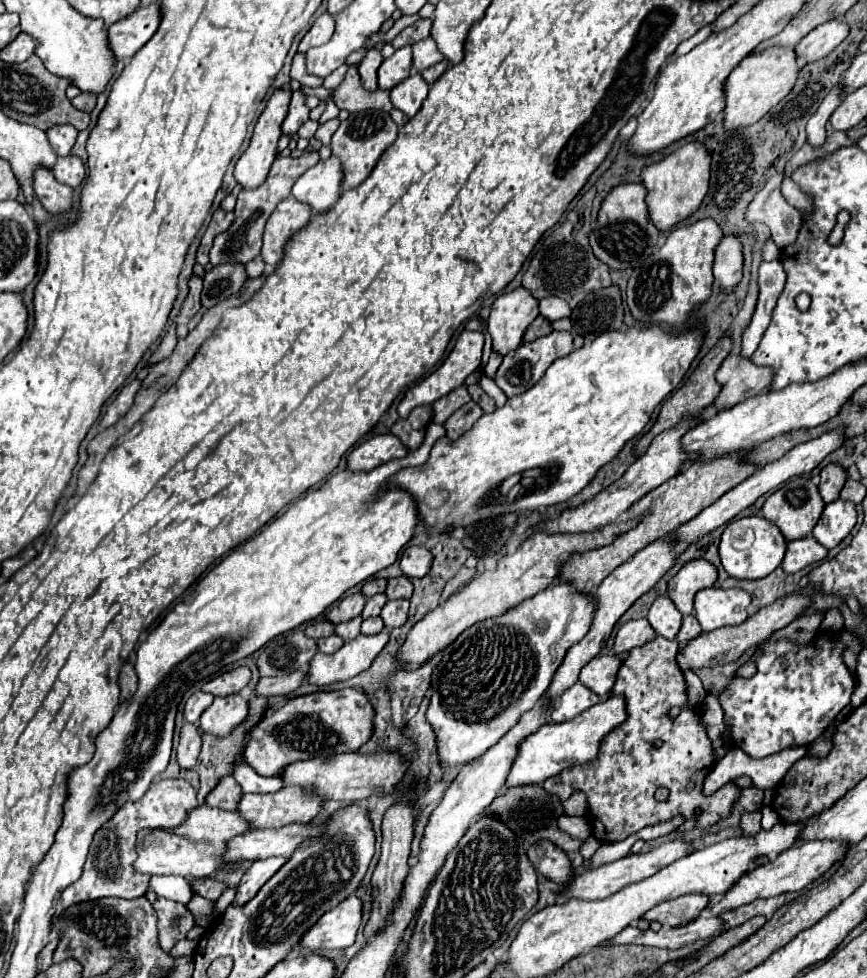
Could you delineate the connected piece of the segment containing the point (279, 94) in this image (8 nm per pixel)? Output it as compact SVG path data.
M279 89L279 91L273 93L273 97L269 99L265 111L261 113L261 117L259 117L259 121L255 125L251 145L247 147L247 151L239 157L239 161L235 165L235 179L243 189L255 189L267 179L267 175L271 171L271 165L277 159L277 143L279 143L279 137L281 137L281 125L283 125L285 115L287 115L289 101L291 101L291 91Z

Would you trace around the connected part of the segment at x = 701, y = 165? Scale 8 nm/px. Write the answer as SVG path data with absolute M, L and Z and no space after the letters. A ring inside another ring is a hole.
M685 143L681 149L667 155L663 161L653 163L647 169L643 169L643 173L641 173L643 185L649 191L647 193L649 215L651 215L653 225L659 231L673 229L677 223L685 221L699 209L699 205L705 197L705 191L709 187L709 165L711 165L711 159L703 145Z

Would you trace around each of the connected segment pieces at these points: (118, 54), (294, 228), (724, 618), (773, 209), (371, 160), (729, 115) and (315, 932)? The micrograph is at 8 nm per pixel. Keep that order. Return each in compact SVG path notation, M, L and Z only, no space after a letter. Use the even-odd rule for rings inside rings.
M151 3L149 7L139 7L127 19L113 23L109 31L109 49L117 61L133 57L157 31L159 27L159 5Z
M293 195L283 199L273 215L267 221L265 235L263 235L263 249L261 257L267 265L277 265L283 259L285 245L289 239L301 231L313 217L313 211L309 205L297 201Z
M701 589L695 595L695 617L703 631L715 631L727 625L741 625L749 615L751 597L741 589Z
M775 175L767 181L767 185L755 195L745 211L745 221L761 221L771 229L773 241L777 245L789 245L797 237L801 227L801 215L795 207L791 207L779 191L783 175Z
M359 111L351 113L345 121L341 121L339 129L335 131L331 139L331 151L343 165L343 179L341 179L341 191L349 191L359 187L375 169L381 155L395 143L397 139L397 123L391 119L387 111Z
M771 47L763 53L751 53L745 57L733 73L725 79L725 109L723 109L723 127L725 131L737 131L739 127L749 127L757 123L767 111L771 111L795 85L799 67L793 49Z
M349 895L341 905L327 911L301 939L299 947L307 951L347 949L353 945L361 923L361 901Z

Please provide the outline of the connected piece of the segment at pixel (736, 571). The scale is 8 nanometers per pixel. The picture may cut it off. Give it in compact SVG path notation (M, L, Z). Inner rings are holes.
M751 515L751 517L735 519L725 527L725 531L721 535L719 555L721 555L721 563L723 563L725 571L729 573L729 577L761 579L779 567L779 563L785 555L785 545L787 543L777 527L773 527L761 515Z

